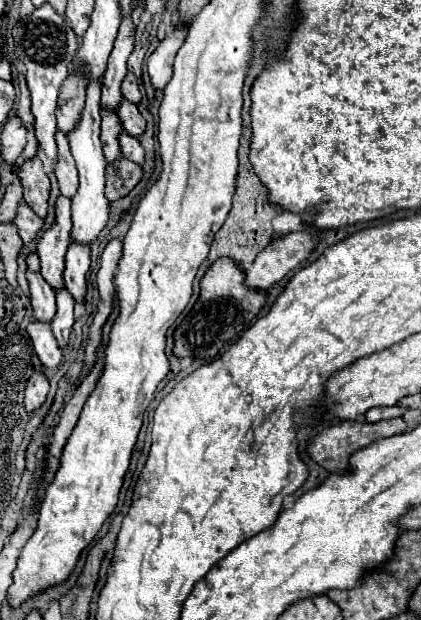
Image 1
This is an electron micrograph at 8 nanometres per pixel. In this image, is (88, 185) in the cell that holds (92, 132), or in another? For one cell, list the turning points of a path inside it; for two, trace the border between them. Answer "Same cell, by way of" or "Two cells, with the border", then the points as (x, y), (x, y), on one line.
Same cell, by way of (90, 160)

